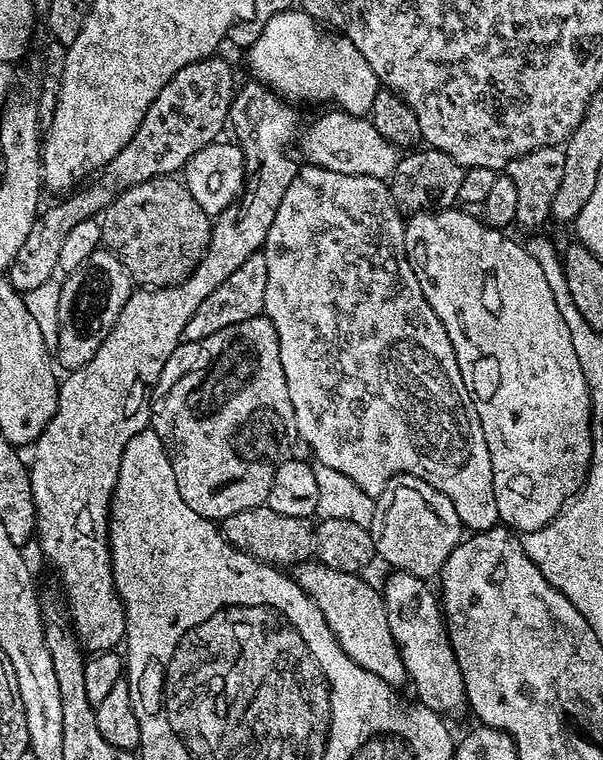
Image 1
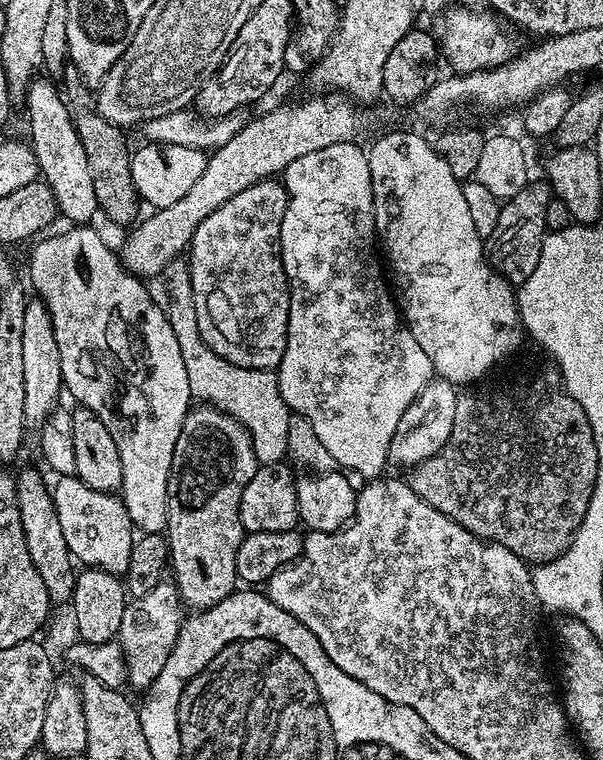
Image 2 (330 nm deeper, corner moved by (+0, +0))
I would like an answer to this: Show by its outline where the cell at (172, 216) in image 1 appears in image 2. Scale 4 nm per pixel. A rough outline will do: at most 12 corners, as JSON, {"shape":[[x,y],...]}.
{"shape":[[75,66],[62,95],[86,146],[99,211],[131,225],[142,204],[125,133],[96,111]]}

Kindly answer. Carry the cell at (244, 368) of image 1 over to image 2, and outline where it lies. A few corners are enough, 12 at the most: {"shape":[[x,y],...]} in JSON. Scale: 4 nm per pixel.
{"shape":[[189,407],[168,479],[181,601],[237,591],[258,461],[230,413]]}

